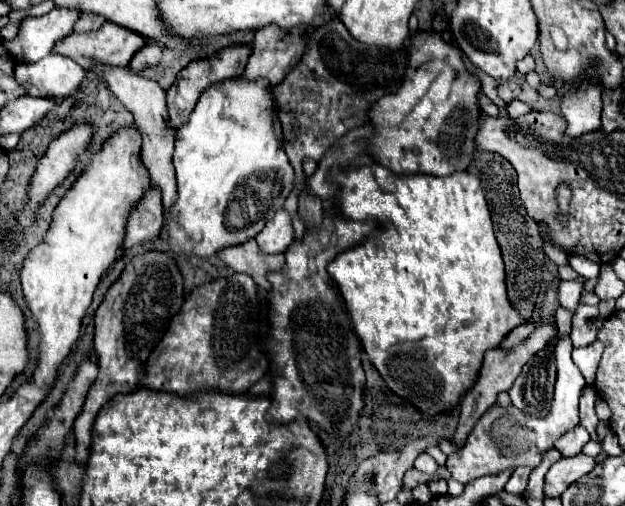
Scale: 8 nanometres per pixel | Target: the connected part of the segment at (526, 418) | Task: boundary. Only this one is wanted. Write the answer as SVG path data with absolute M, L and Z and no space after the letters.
M558 336L554 351L554 359L557 365L557 378L552 400L552 408L544 418L530 416L516 406L492 406L480 422L476 422L472 434L466 438L464 448L458 454L448 456L446 468L452 474L454 480L460 480L462 484L468 484L480 476L490 476L490 474L500 474L504 470L516 470L518 466L528 466L536 468L544 452L552 450L556 440L570 428L578 424L578 400L582 394L582 388L586 386L584 376L576 368L576 364L570 358L572 352L572 342L568 336Z

